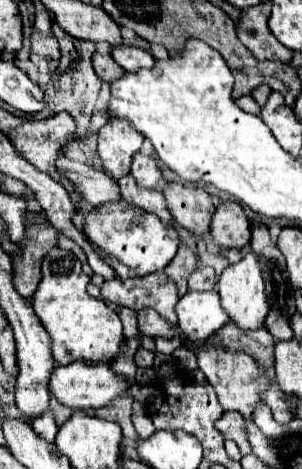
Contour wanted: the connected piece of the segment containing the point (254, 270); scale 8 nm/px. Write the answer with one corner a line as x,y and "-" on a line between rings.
247,252
247,256
241,262
231,264
223,270
223,274
217,282
217,292
221,296
221,304
223,304
225,312
239,328
257,330
259,326
265,324
265,316
269,312
269,302
267,302
267,294
265,294
265,282
263,282
263,274
261,274
261,266
259,266
259,256
255,252

